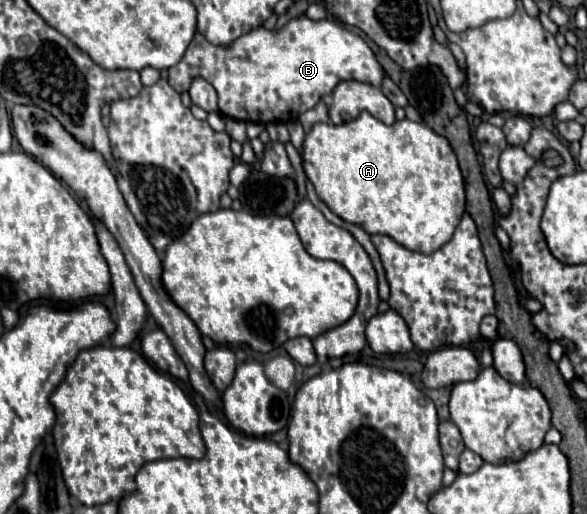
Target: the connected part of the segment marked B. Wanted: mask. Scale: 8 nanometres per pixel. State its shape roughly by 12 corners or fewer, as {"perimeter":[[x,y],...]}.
{"perimeter":[[307,16],[229,48],[197,32],[169,84],[223,116],[295,120],[343,80],[381,86],[361,36]]}

